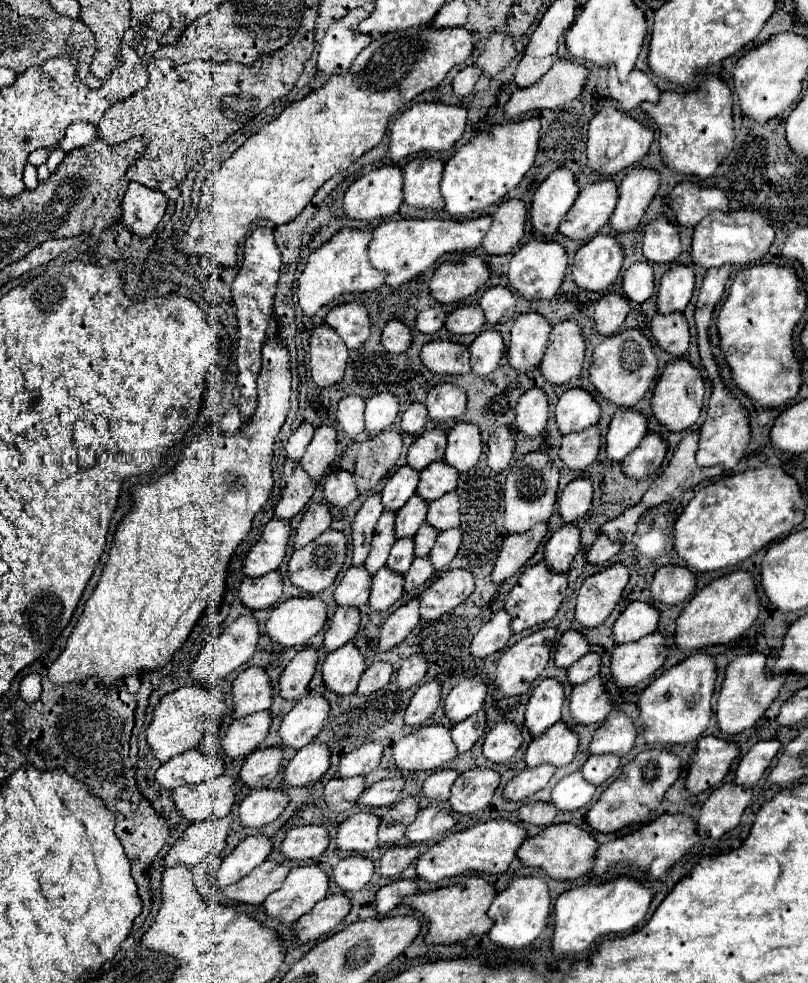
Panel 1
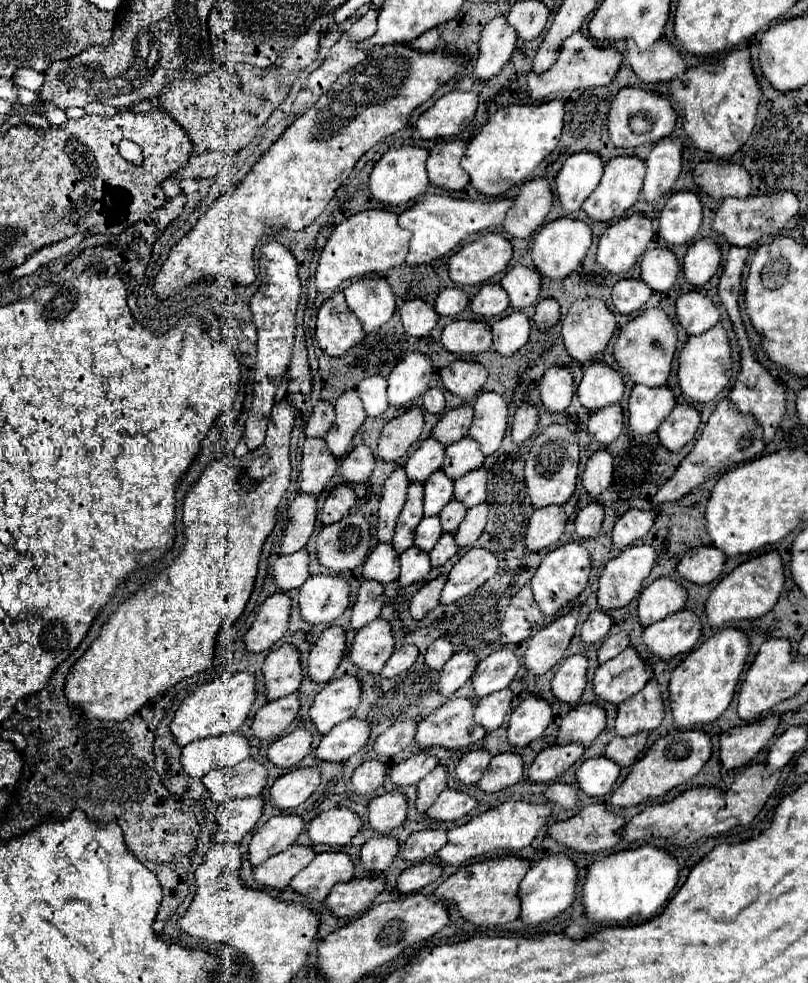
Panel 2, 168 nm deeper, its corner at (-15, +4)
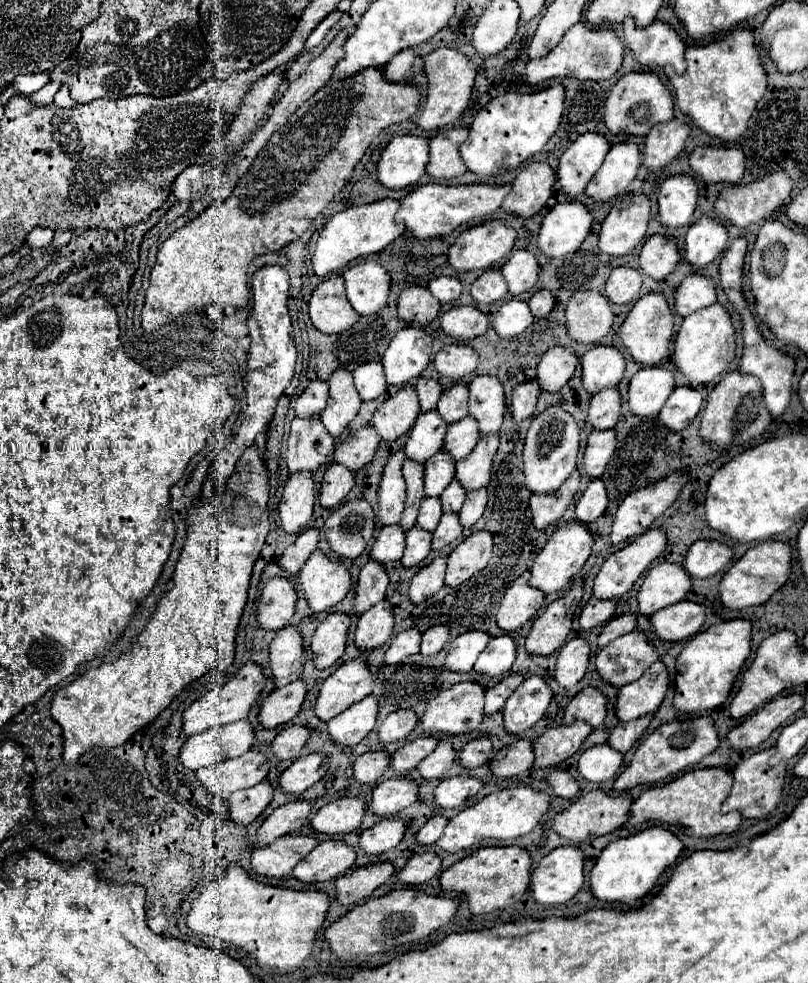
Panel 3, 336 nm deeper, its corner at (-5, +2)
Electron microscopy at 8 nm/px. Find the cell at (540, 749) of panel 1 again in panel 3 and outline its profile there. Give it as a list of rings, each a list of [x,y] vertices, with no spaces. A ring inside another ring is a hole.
[[[580,690],[564,710],[562,724],[572,724],[582,720],[592,728],[598,728],[606,718],[606,696],[600,690]]]

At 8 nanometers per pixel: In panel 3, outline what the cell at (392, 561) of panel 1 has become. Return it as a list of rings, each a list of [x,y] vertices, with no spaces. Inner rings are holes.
[[[424,498],[418,518],[416,518],[416,526],[422,526],[422,530],[426,532],[434,532],[434,528],[438,526],[442,516],[442,506],[438,498]]]

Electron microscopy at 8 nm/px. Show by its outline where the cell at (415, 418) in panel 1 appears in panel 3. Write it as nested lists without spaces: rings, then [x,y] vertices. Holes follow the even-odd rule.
[[[418,378],[416,392],[418,392],[418,400],[420,400],[420,410],[422,412],[430,412],[430,410],[436,408],[438,398],[442,394],[442,388],[432,378]]]

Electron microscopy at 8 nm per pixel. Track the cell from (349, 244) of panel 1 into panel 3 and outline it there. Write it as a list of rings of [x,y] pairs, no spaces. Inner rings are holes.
[[[386,198],[386,200],[374,202],[374,204],[348,208],[344,212],[334,214],[328,220],[328,224],[324,226],[324,230],[320,232],[320,238],[316,242],[316,250],[312,256],[314,274],[320,278],[326,278],[326,276],[336,274],[338,270],[342,270],[344,266],[348,266],[354,260],[384,252],[404,232],[402,224],[394,224],[394,214],[396,214],[398,206],[400,204],[396,200]]]

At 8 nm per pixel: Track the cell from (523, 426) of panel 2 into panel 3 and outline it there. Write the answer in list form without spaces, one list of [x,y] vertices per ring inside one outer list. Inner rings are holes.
[[[536,380],[518,384],[518,386],[514,388],[512,400],[510,400],[510,414],[512,414],[512,420],[514,420],[516,424],[524,422],[526,418],[530,418],[530,416],[534,414],[538,394],[540,394],[540,388],[538,388]]]

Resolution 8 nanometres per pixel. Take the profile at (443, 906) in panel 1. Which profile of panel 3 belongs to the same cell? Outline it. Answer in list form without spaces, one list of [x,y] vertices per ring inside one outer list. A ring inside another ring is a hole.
[[[490,846],[458,860],[440,874],[440,888],[460,892],[468,900],[472,914],[490,914],[516,904],[530,884],[530,854],[520,846]]]

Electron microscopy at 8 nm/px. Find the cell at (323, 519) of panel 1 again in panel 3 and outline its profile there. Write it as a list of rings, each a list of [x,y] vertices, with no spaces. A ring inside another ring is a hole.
[[[332,462],[330,468],[324,472],[322,488],[320,488],[320,506],[322,508],[338,508],[348,492],[354,486],[354,472],[348,468]]]

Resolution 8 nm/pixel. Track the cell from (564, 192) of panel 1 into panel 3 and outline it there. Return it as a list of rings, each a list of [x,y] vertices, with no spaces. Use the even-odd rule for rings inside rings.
[[[590,132],[580,134],[580,138],[560,156],[556,180],[562,192],[570,198],[580,196],[594,172],[602,166],[602,160],[608,150],[610,144],[604,136]]]

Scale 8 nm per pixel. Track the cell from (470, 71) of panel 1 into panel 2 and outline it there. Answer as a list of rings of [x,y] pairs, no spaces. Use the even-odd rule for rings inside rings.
[[[506,16],[492,18],[480,32],[474,76],[480,80],[496,76],[502,70],[502,66],[512,58],[514,48],[516,48],[516,32],[506,22]]]

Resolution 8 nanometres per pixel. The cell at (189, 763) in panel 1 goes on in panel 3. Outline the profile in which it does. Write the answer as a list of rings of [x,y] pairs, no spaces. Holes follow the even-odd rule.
[[[238,720],[220,728],[204,730],[196,736],[190,736],[182,750],[180,762],[188,770],[198,770],[222,760],[238,758],[250,750],[254,742],[254,732],[248,720]]]

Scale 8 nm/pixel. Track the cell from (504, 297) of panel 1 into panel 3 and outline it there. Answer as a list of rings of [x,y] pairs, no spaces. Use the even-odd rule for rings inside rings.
[[[518,250],[502,266],[502,276],[506,278],[512,296],[528,292],[538,280],[538,260],[530,252]]]

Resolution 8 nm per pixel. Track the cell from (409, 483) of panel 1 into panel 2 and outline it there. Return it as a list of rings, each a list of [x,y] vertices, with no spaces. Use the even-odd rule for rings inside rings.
[[[426,438],[418,446],[418,450],[408,458],[406,462],[406,474],[410,480],[426,482],[428,476],[442,468],[444,462],[444,444],[440,444],[436,438]]]

